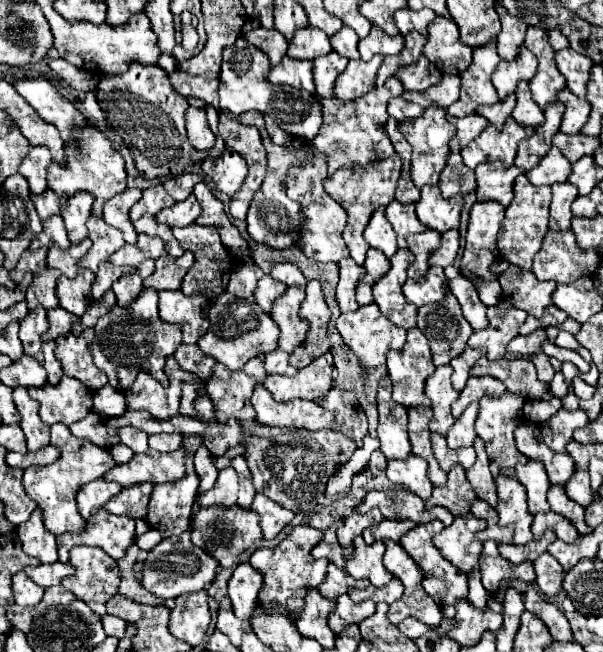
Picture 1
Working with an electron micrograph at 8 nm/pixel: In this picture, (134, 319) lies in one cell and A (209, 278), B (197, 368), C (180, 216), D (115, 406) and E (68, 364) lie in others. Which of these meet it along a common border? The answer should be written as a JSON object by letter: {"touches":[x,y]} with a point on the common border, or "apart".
{"A":"apart","B":{"touches":[177,348]},"C":"apart","D":{"touches":[116,387]},"E":{"touches":[92,357]}}

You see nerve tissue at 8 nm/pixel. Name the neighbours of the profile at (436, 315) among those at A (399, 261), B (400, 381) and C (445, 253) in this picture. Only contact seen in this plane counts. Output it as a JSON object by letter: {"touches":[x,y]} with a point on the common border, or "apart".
{"A":{"touches":[417,316]},"B":{"touches":[428,345]},"C":"apart"}

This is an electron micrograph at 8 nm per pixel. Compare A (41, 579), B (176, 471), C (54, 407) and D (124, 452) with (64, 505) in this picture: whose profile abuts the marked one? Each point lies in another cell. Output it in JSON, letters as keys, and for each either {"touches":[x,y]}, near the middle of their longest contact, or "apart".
{"A":"apart","B":{"touches":[110,469]},"C":{"touches":[59,422]},"D":{"touches":[113,457]}}

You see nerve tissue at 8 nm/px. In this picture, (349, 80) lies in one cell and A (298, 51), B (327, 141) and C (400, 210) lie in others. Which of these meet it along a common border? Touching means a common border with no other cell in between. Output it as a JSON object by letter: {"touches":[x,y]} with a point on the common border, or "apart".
{"A":"apart","B":{"touches":[355,98]},"C":"apart"}

